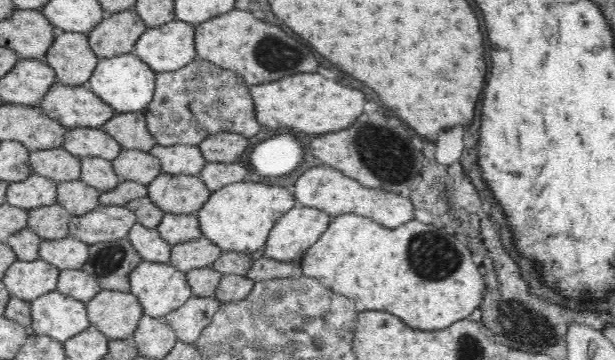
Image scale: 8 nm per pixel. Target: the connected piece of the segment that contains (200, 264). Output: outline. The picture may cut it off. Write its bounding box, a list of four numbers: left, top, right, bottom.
[169,236,222,273]

